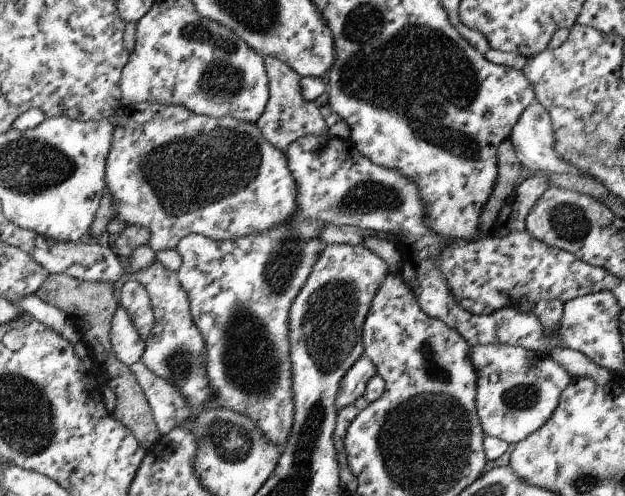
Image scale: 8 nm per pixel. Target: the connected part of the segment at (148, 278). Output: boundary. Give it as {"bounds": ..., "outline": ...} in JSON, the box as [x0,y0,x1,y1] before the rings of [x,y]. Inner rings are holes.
{"bounds":[130,262,212,412],"outline":[[[159,262],[150,268],[130,276],[142,284],[149,295],[155,323],[151,333],[144,338],[146,347],[139,359],[152,373],[171,381],[185,397],[189,409],[197,412],[202,406],[212,405],[211,394],[207,388],[207,376],[204,371],[204,342],[191,317],[190,302],[175,271],[166,269]]]}

